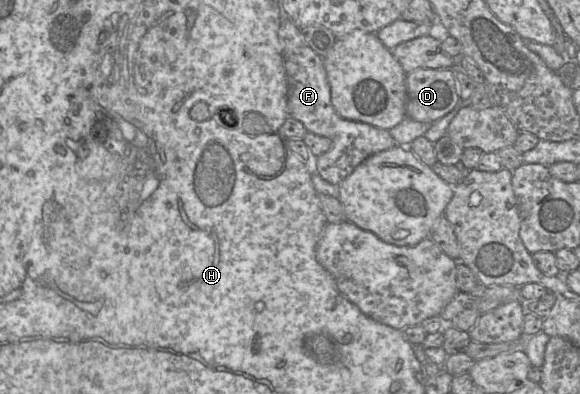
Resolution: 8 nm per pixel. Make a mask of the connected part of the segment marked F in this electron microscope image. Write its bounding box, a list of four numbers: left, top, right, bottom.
[278,17,397,185]

